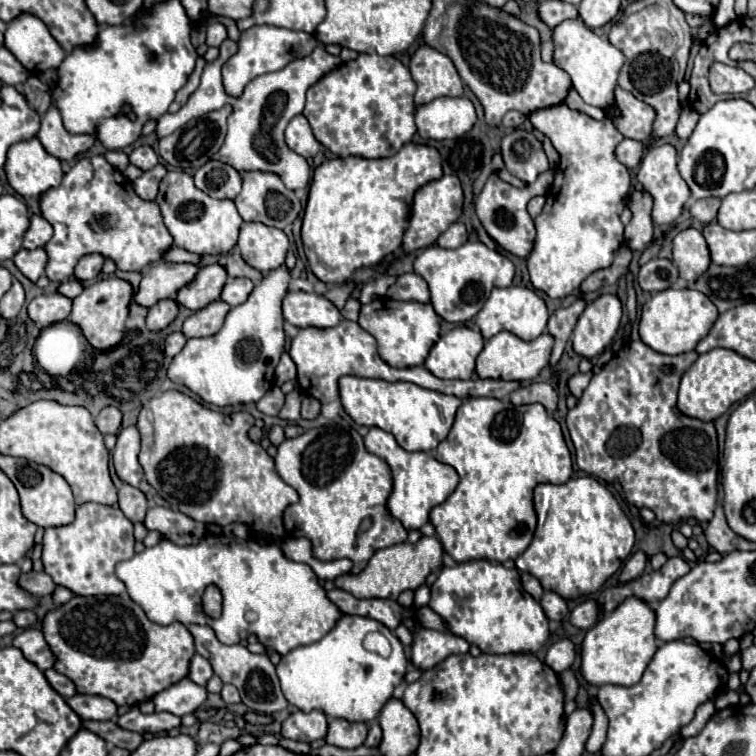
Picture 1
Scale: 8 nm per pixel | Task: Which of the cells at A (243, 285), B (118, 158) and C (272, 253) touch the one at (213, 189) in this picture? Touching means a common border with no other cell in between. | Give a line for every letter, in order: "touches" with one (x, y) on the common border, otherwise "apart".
A: apart
B: apart
C: apart

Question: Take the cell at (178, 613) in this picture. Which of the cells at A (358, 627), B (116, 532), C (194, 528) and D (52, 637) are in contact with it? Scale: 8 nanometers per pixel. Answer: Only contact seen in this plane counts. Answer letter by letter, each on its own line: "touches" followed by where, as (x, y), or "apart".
A: touches (315, 640)
B: touches (118, 576)
C: touches (182, 545)
D: touches (148, 617)

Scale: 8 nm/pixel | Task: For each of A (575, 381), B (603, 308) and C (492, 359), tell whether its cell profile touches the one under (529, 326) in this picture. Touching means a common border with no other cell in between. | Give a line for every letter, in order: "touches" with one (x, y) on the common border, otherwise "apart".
A: apart
B: apart
C: touches (516, 335)

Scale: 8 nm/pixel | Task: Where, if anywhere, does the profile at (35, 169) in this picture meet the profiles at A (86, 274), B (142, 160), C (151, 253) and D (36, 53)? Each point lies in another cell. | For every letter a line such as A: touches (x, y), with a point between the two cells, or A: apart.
A: apart
B: apart
C: touches (53, 187)
D: apart

